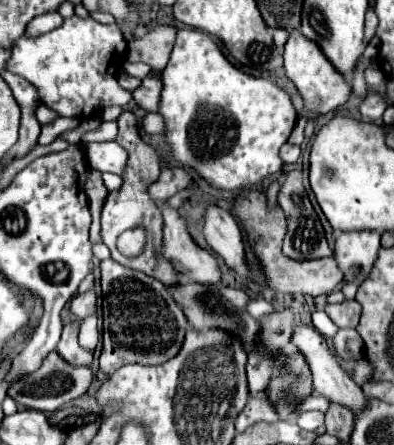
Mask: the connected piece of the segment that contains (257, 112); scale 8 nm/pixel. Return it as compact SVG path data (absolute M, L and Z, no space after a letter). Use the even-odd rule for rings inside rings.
M181 29L177 31L177 39L175 39L175 45L173 45L173 51L171 51L171 57L169 57L169 63L165 65L163 69L163 91L161 91L161 103L159 103L159 113L165 117L165 143L171 145L171 151L173 151L173 157L187 169L193 169L197 171L205 181L209 181L213 187L217 189L249 189L249 187L255 187L259 185L265 177L271 177L273 173L279 173L281 167L283 167L283 161L279 157L279 149L281 145L287 141L295 121L297 121L297 113L295 113L295 107L291 103L291 97L279 89L275 83L271 81L265 81L265 79L255 79L255 77L249 77L245 73L241 73L239 69L235 69L225 57L223 53L219 51L219 47L213 43L213 39L203 33L203 31L197 31L197 29Z

